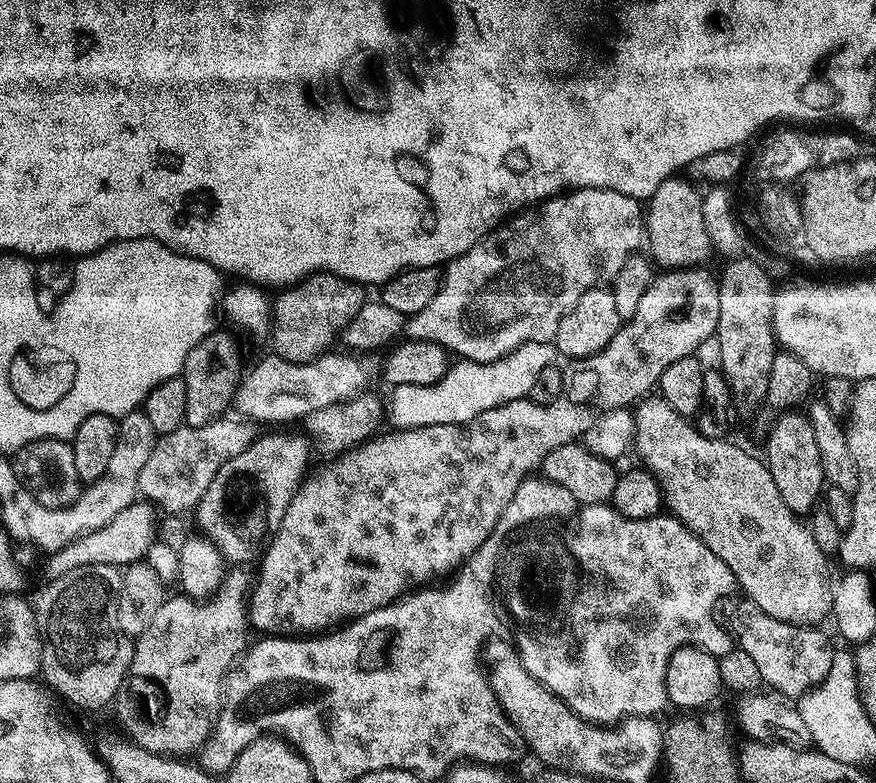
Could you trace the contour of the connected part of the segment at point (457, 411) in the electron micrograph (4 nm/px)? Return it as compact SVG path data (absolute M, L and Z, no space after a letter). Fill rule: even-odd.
M526 342L494 362L483 364L478 358L457 359L447 374L433 384L395 385L391 389L394 404L390 406L390 420L396 423L393 425L397 429L435 424L470 424L486 410L494 410L506 402L525 399L539 372L545 366L550 366L557 356L555 343Z

